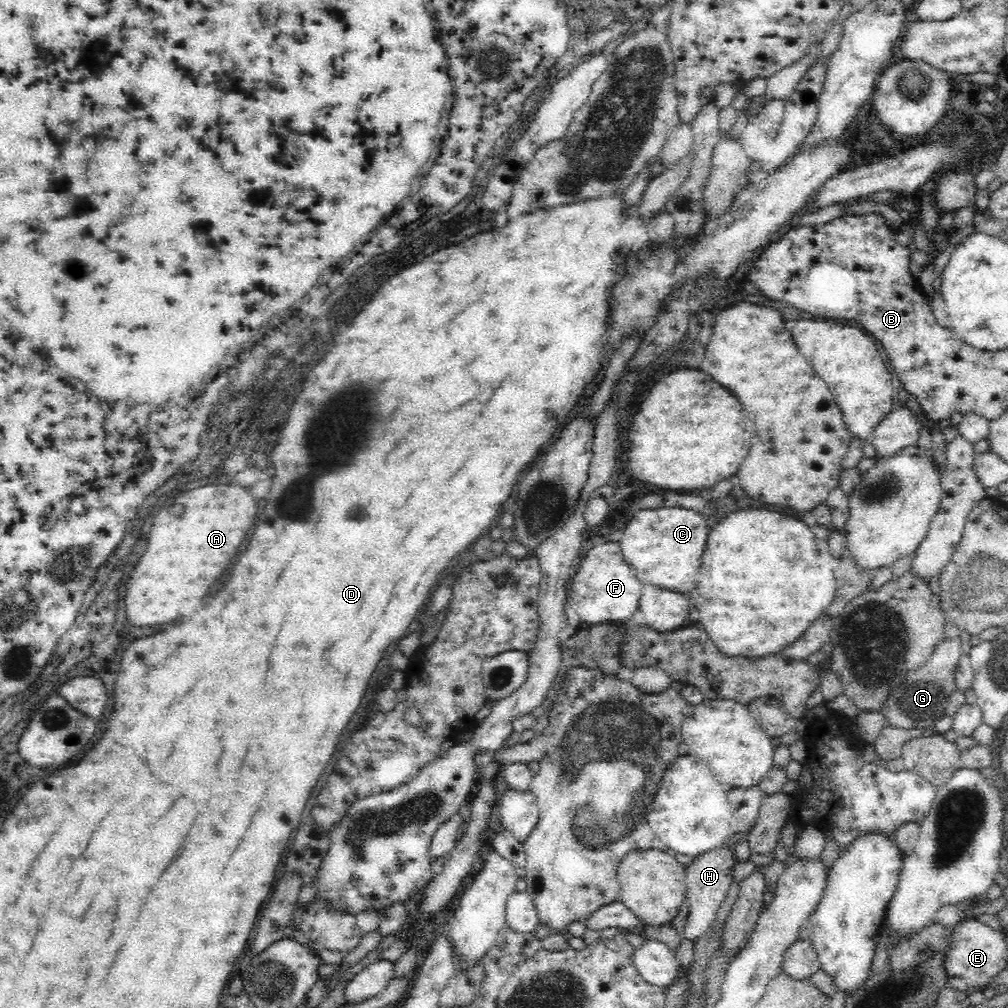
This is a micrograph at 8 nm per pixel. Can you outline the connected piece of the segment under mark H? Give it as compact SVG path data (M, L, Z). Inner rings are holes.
M724 844L706 854L695 857L692 863L686 866L685 882L691 909L686 923L680 927L684 930L682 937L686 940L695 942L710 930L710 924L714 922L714 918L720 910L720 904L724 902L726 892L733 882L736 857L735 848L730 848Z

